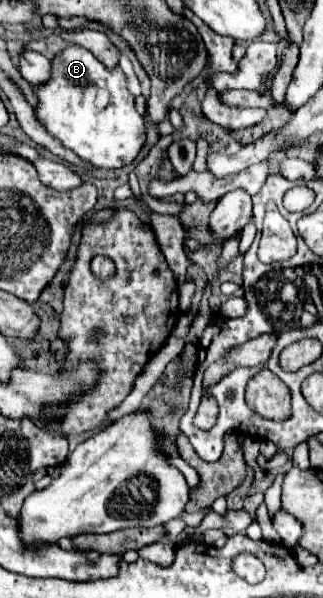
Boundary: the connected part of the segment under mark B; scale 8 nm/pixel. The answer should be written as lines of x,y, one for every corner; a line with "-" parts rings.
67,46
53,56
49,80
31,88
37,96
39,124
81,160
99,168
121,168
139,154
145,122
135,110
135,96
127,90
127,76
119,66
107,68
87,48

